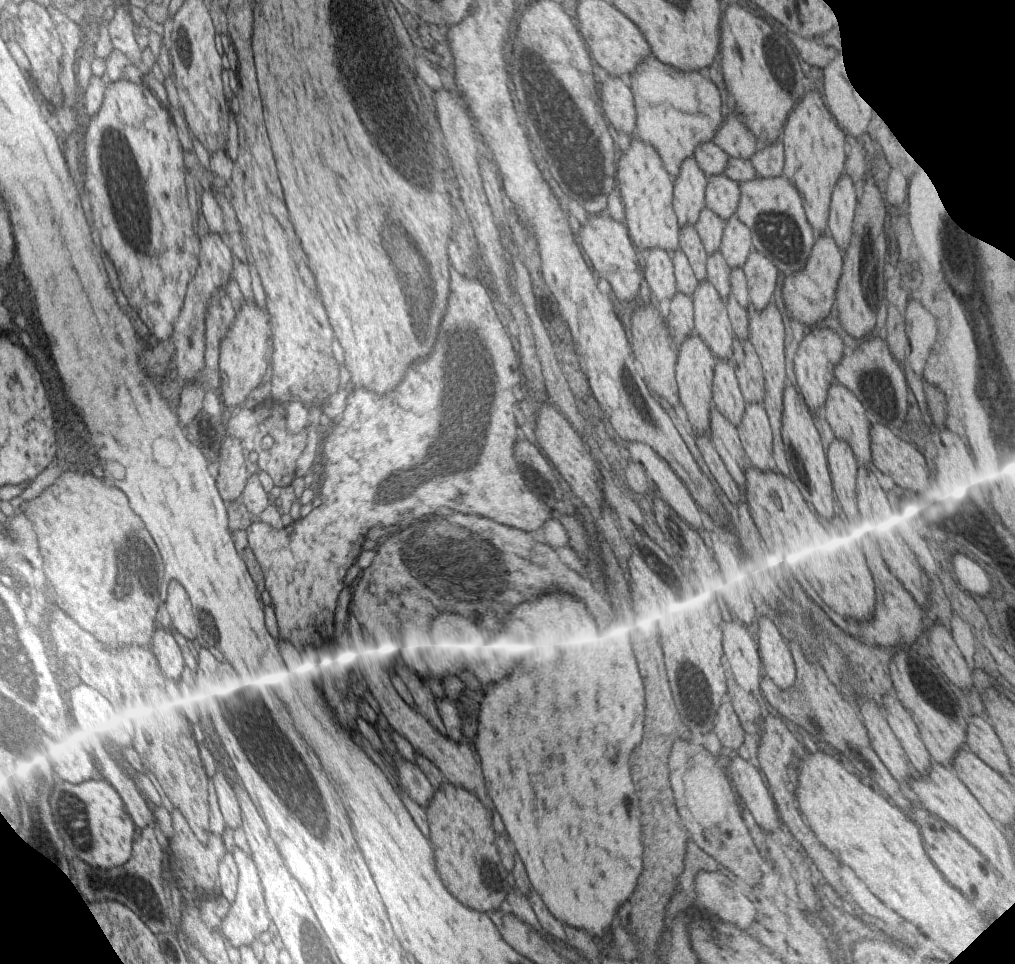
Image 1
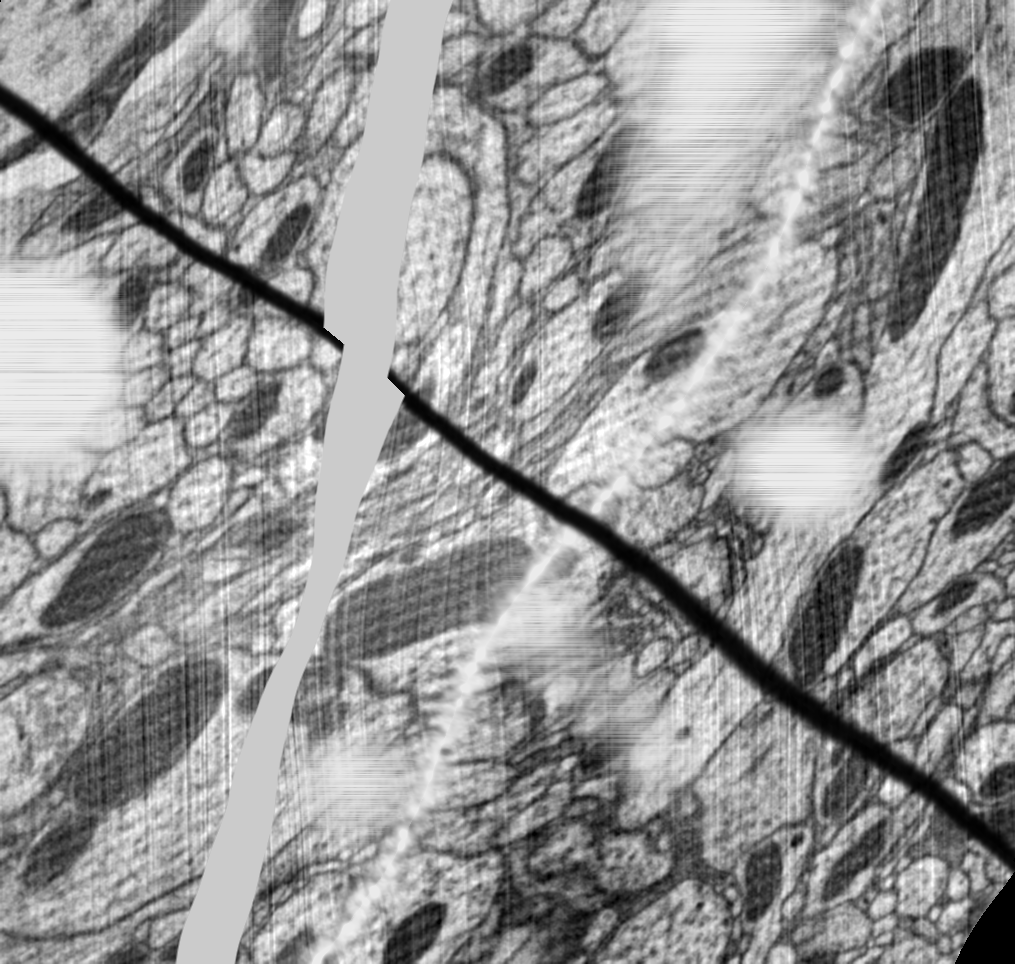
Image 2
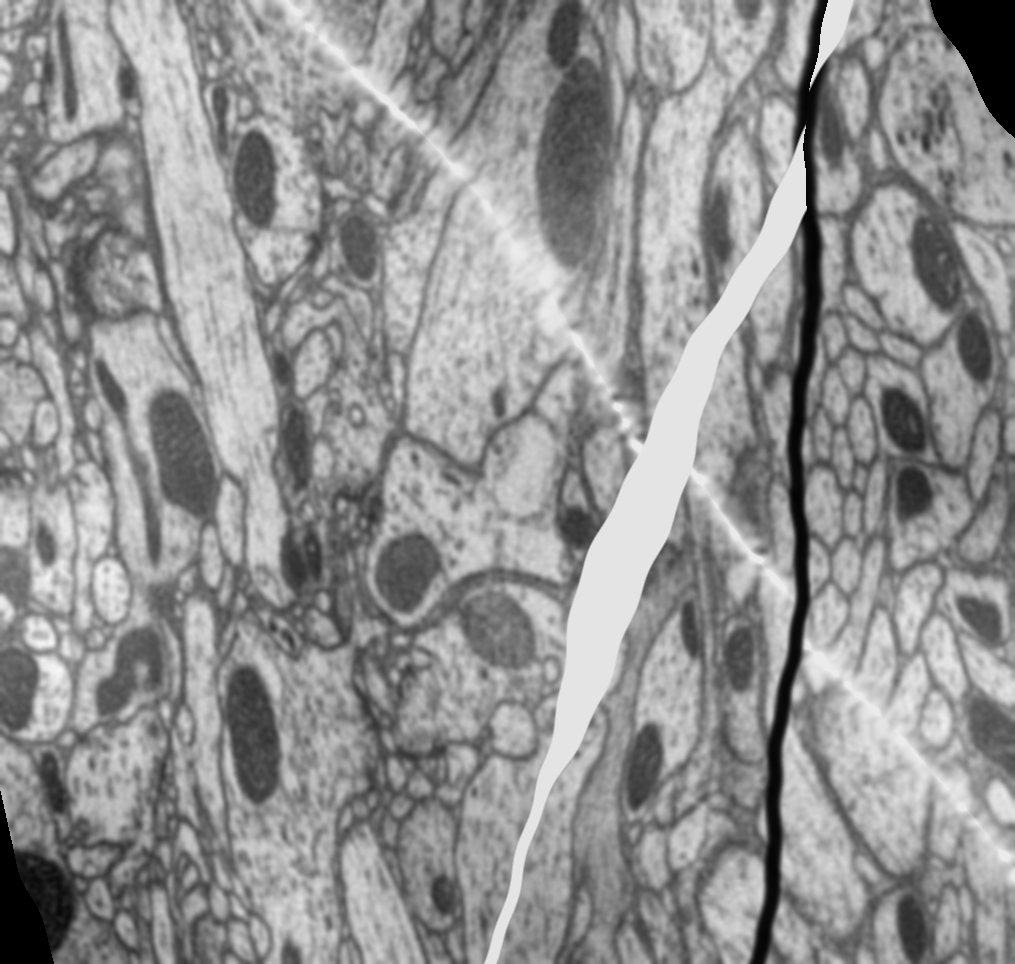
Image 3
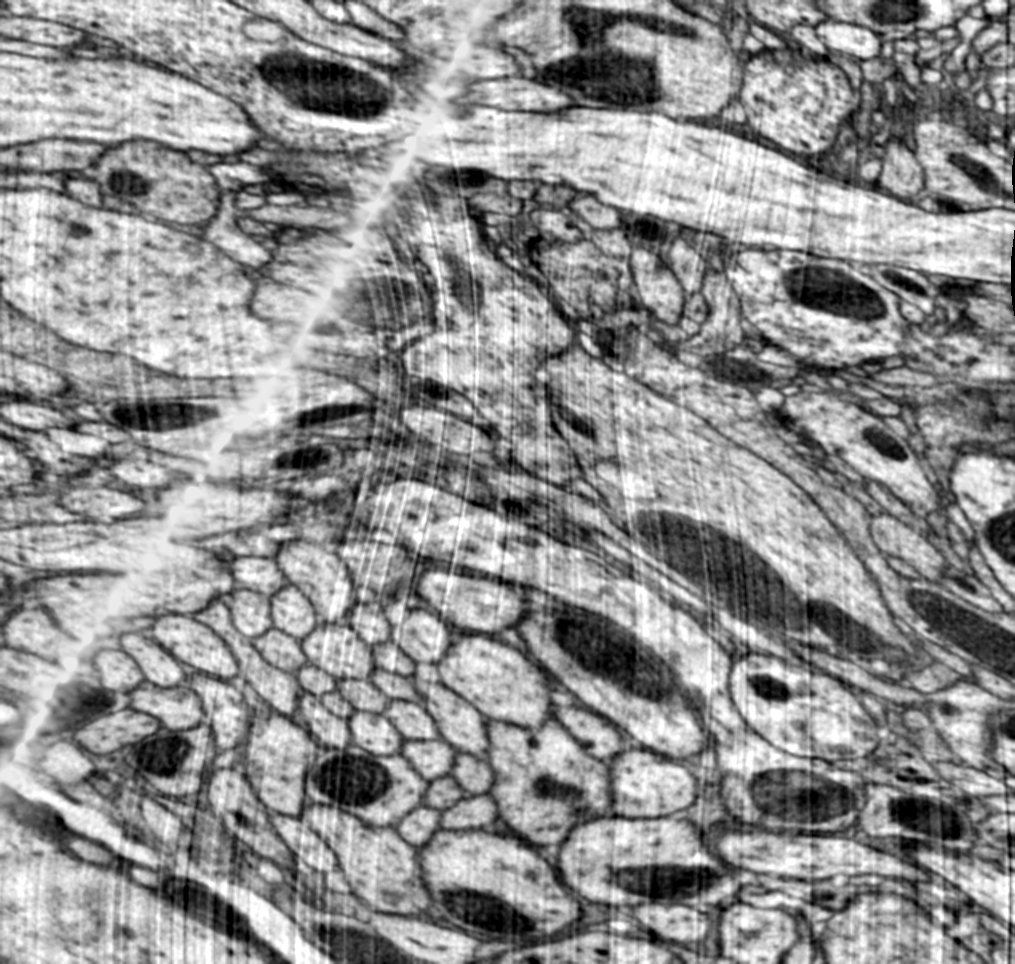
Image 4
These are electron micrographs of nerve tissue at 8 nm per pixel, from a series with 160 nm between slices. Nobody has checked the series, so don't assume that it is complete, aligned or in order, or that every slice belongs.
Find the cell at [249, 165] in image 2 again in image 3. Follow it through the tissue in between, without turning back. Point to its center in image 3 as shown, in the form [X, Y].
[914, 685]

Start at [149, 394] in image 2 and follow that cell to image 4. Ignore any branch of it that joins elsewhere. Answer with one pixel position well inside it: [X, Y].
[412, 721]

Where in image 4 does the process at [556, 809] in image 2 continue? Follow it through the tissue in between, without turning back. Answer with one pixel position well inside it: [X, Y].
[721, 331]

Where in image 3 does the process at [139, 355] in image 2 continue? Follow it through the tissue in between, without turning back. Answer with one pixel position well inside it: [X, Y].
[860, 430]

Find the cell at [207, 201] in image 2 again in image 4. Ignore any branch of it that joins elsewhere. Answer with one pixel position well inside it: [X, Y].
[180, 709]

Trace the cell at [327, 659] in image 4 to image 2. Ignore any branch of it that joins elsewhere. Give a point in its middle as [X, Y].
[222, 351]

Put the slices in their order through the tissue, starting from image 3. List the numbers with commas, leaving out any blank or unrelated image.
3, 4, 1, 2

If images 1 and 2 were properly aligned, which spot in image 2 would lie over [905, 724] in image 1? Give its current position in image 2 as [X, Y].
[578, 85]

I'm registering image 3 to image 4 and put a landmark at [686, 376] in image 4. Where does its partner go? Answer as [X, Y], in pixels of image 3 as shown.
[383, 294]

